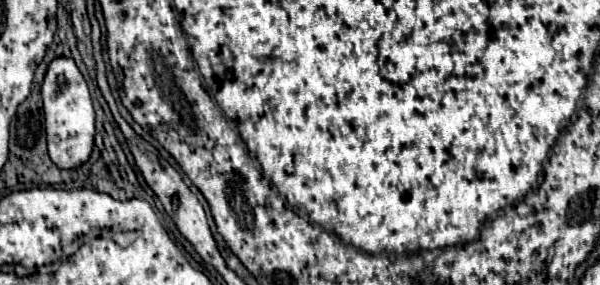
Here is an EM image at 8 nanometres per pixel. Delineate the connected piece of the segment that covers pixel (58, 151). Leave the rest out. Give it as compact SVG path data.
M53 58L41 84L49 156L59 168L77 168L89 160L95 136L95 110L83 74L73 58Z

